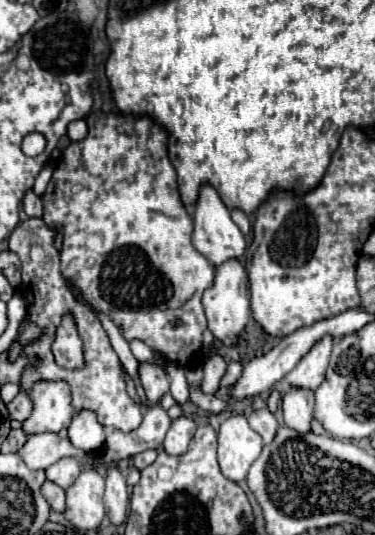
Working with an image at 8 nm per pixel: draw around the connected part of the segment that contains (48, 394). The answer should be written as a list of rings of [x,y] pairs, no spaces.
[[[39,379],[27,391],[27,397],[33,403],[31,415],[21,423],[27,435],[37,431],[59,433],[71,425],[77,413],[71,405],[71,387],[65,381]]]

